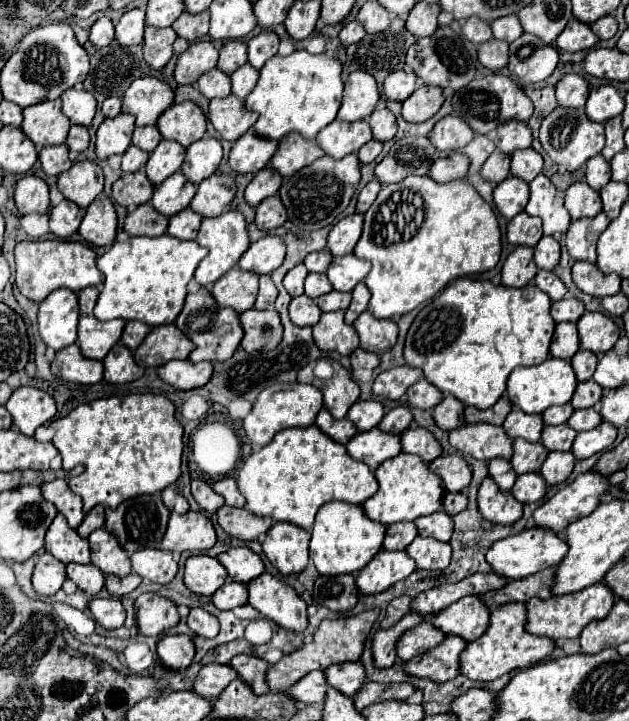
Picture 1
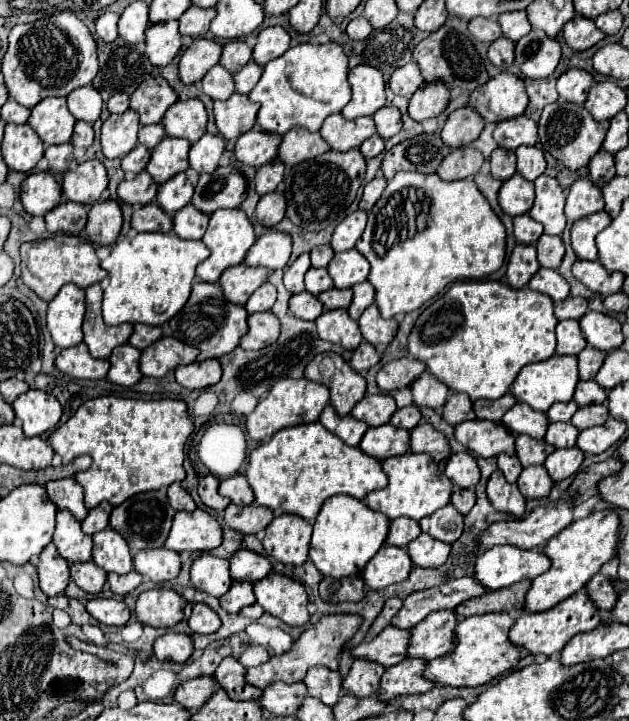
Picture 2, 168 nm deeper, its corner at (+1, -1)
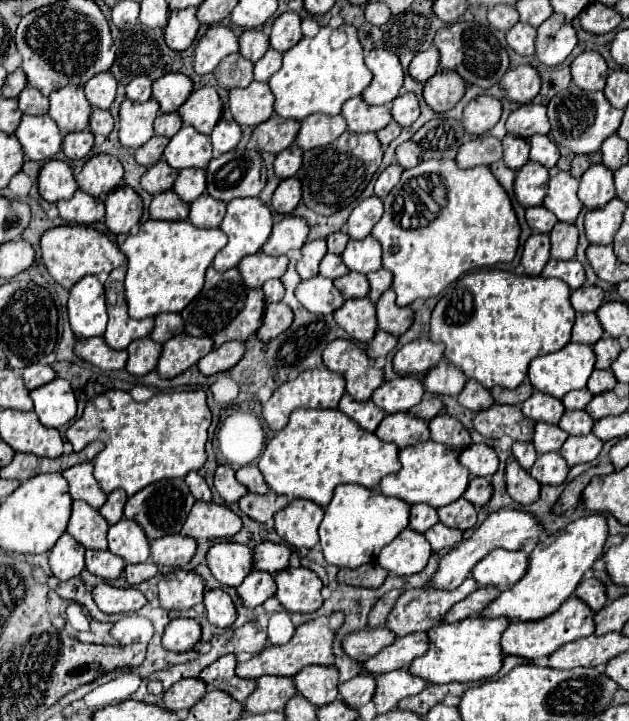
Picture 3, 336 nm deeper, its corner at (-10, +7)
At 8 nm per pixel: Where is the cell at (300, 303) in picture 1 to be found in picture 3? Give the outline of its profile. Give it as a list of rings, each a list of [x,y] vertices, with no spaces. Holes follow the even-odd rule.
[[[324,276],[302,280],[296,286],[296,298],[312,314],[332,314],[344,304],[344,296],[336,290],[334,282]]]

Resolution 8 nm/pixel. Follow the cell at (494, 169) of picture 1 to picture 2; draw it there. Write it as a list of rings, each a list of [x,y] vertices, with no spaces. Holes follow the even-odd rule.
[[[495,148],[491,154],[491,174],[499,180],[509,180],[515,174],[515,152],[505,148]]]

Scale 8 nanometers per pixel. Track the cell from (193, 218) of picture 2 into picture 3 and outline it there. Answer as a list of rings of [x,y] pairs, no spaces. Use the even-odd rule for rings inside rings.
[[[202,194],[190,204],[190,222],[200,228],[220,226],[224,214],[226,214],[226,204],[220,200],[214,200],[208,194]]]

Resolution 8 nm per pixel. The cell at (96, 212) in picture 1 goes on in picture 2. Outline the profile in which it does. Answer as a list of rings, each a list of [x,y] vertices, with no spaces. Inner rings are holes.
[[[97,200],[87,218],[87,236],[93,244],[111,246],[115,244],[121,230],[121,208],[113,200]]]

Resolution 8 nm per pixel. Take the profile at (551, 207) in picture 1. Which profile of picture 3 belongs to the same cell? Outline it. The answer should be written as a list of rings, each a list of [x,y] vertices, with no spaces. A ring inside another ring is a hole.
[[[558,172],[550,178],[548,194],[544,198],[544,206],[556,214],[560,222],[570,222],[574,224],[580,210],[582,202],[578,200],[578,180],[570,172]]]

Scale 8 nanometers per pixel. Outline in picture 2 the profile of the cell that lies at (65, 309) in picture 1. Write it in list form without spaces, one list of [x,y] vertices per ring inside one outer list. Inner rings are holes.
[[[65,284],[59,290],[59,294],[49,302],[49,308],[47,308],[47,330],[57,348],[71,348],[71,346],[81,344],[83,316],[85,316],[85,290],[77,288],[75,284]]]

